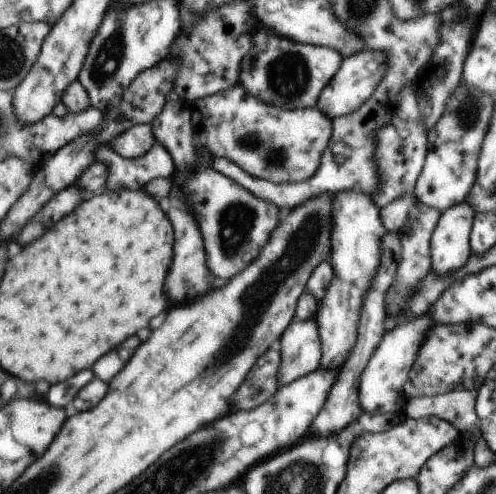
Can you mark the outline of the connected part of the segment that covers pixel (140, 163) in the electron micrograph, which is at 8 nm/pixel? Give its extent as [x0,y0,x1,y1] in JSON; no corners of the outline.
[95,142,177,190]

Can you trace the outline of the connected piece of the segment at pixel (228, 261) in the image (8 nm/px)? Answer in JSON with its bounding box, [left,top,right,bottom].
[181,167,278,278]

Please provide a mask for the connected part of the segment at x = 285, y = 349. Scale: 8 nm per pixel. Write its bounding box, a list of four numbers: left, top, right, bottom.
[278,320,321,386]

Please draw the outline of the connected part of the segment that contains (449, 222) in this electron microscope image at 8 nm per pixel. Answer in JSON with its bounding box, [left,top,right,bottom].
[431,201,475,275]

